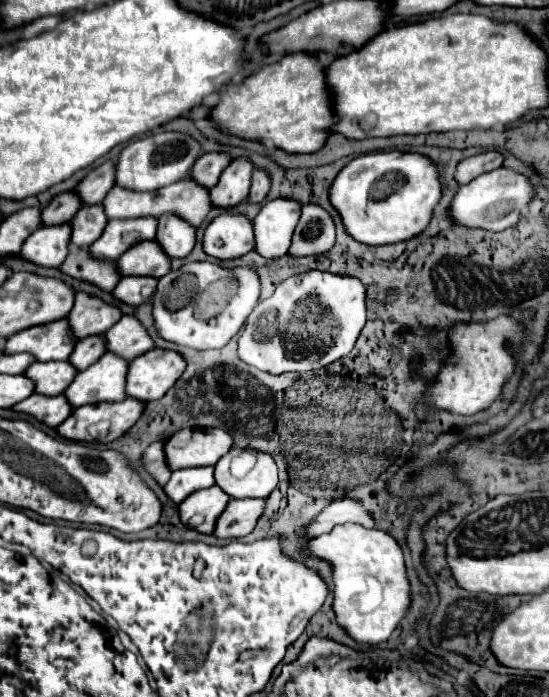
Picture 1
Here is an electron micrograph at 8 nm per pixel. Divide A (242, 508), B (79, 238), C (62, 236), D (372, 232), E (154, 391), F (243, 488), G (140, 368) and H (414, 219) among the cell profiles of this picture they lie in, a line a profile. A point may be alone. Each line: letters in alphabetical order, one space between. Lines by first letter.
A
B
C
D H
E G
F

